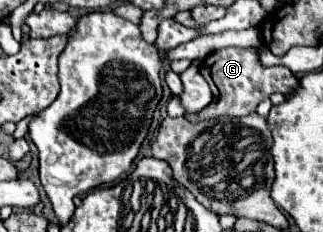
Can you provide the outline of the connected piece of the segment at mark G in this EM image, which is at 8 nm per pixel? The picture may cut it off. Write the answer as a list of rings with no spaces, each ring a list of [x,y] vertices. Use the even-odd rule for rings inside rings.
[[[223,47],[219,51],[213,51],[209,57],[203,59],[199,65],[199,71],[203,73],[205,81],[209,83],[213,91],[213,101],[205,109],[201,109],[195,115],[189,115],[187,119],[197,123],[203,119],[211,117],[221,117],[221,115],[231,115],[231,117],[243,117],[249,113],[255,113],[255,107],[261,99],[269,97],[271,93],[283,93],[287,95],[291,89],[297,89],[297,79],[291,73],[291,69],[283,65],[275,67],[265,67],[259,61],[259,47]]]

